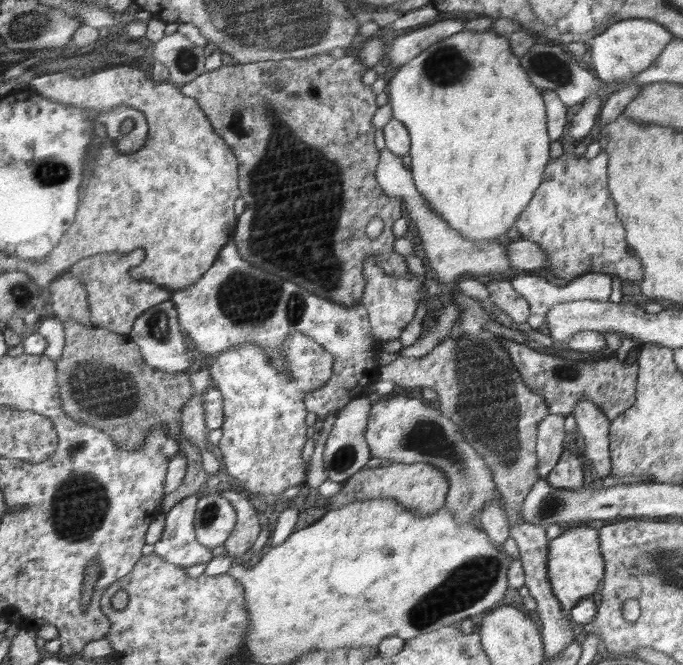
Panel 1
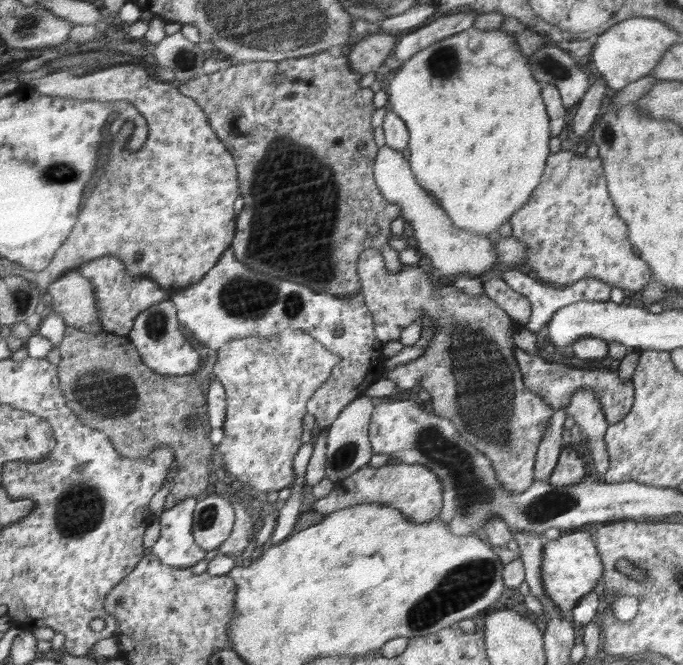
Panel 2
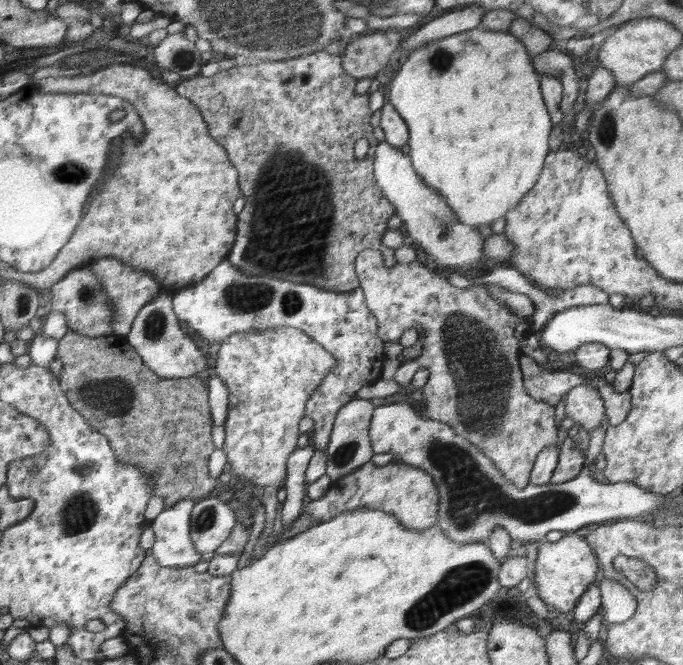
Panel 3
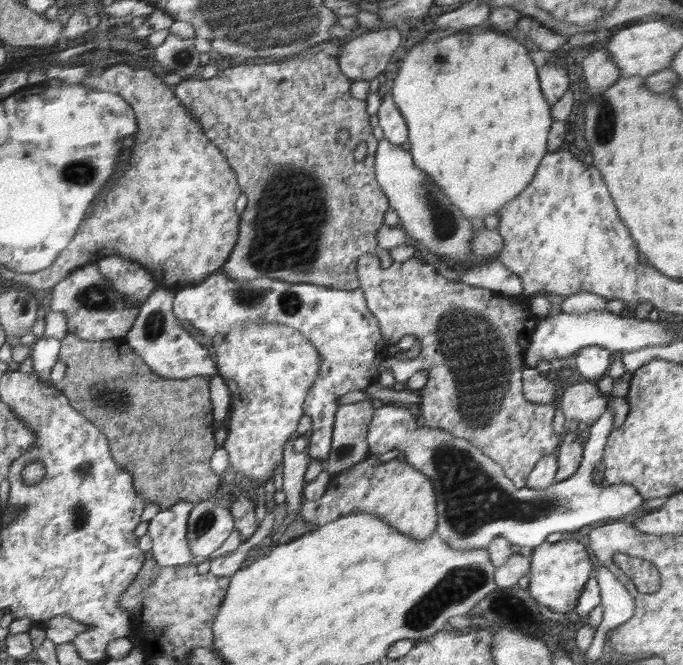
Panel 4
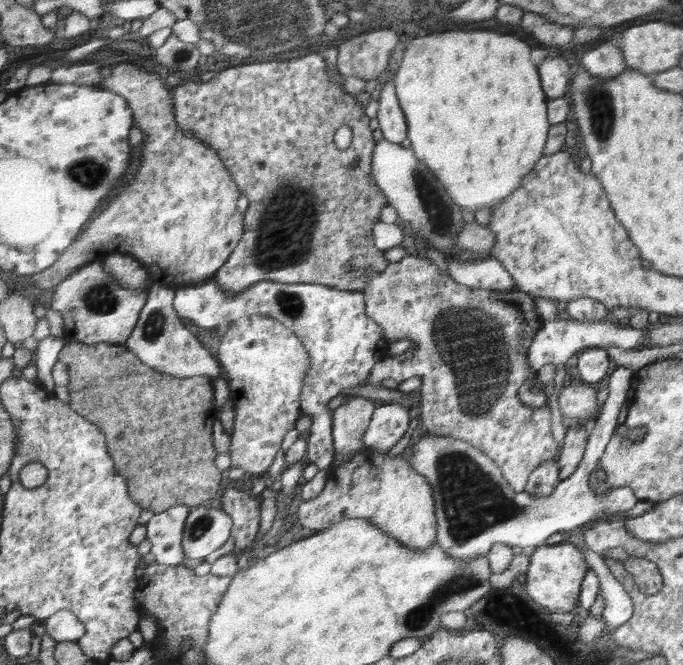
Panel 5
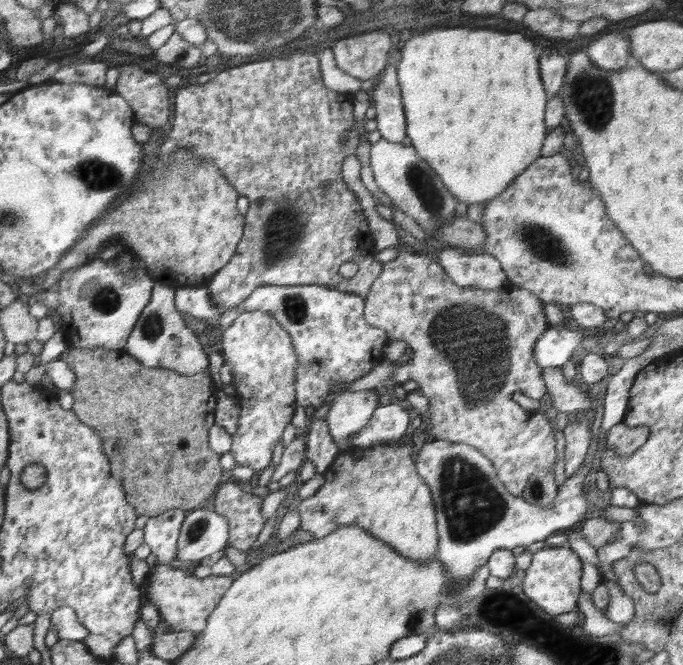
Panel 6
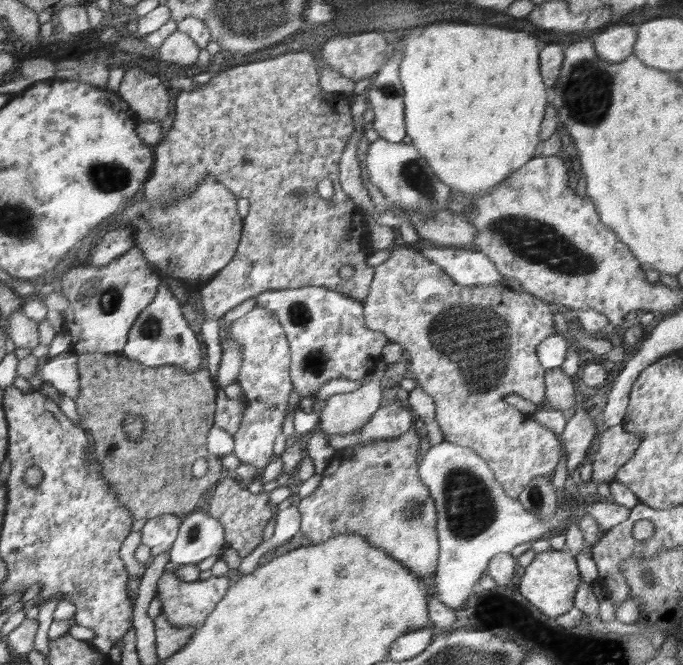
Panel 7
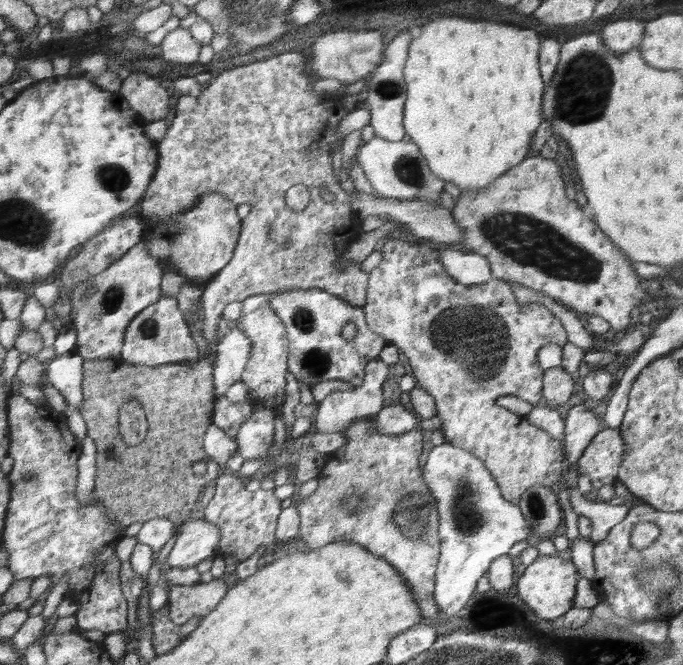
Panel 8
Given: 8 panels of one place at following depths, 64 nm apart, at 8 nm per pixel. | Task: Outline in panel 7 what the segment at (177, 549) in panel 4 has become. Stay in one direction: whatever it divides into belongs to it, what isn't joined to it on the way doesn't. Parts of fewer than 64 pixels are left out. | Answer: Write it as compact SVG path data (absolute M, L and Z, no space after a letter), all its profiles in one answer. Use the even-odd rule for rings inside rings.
M176 514L148 519L141 528L141 544L151 548L152 558L162 553L170 554L181 524L182 518Z

